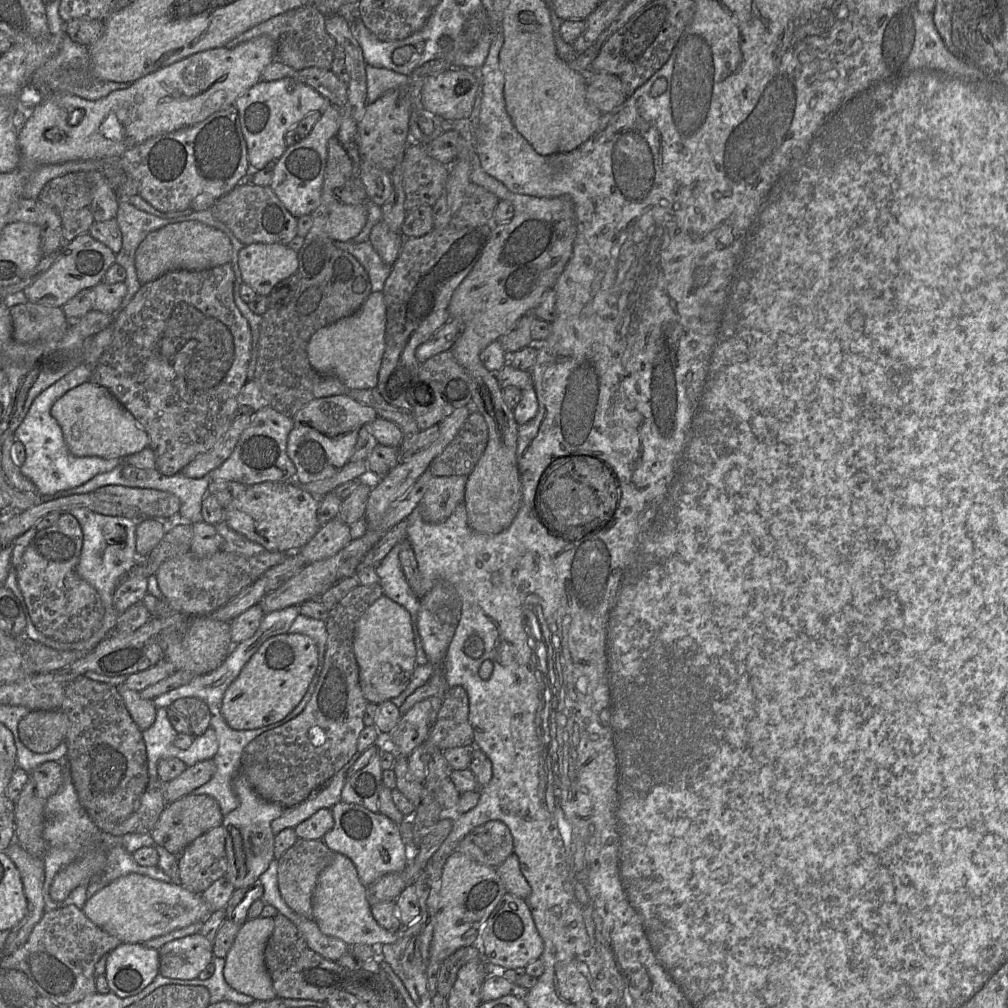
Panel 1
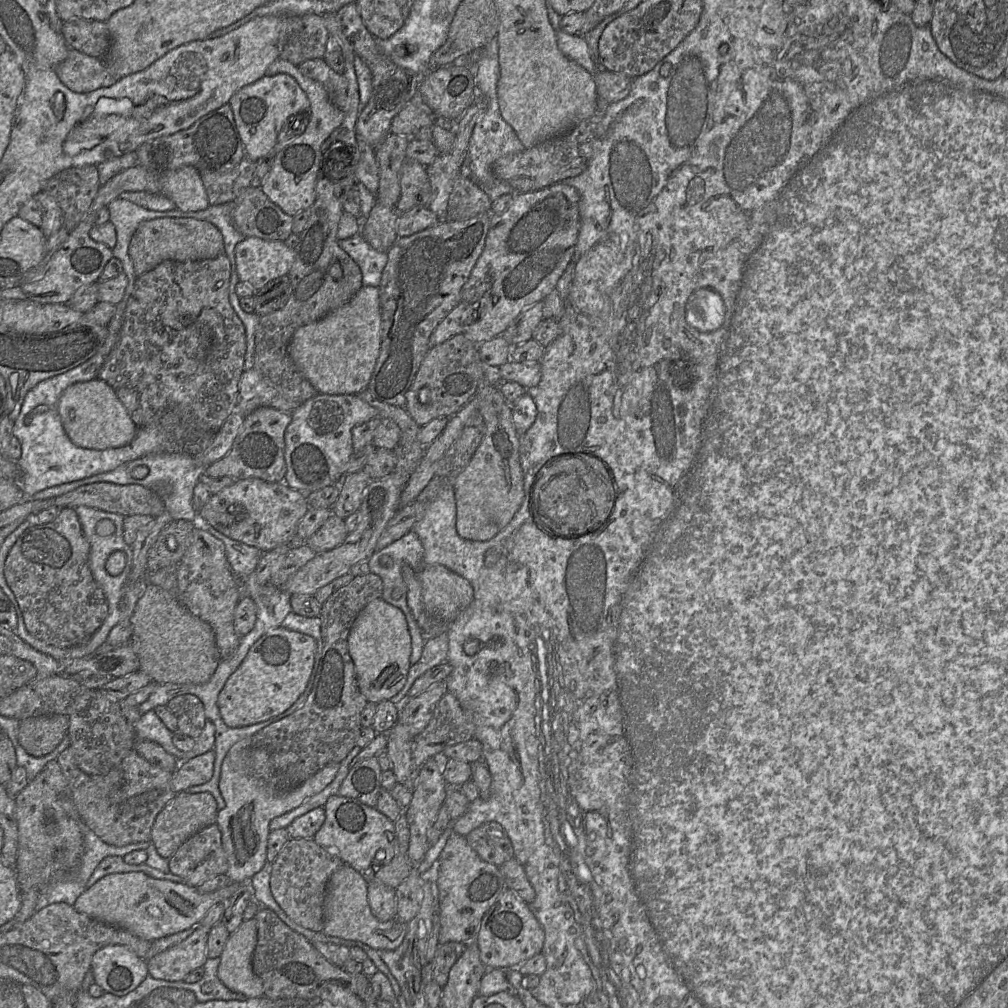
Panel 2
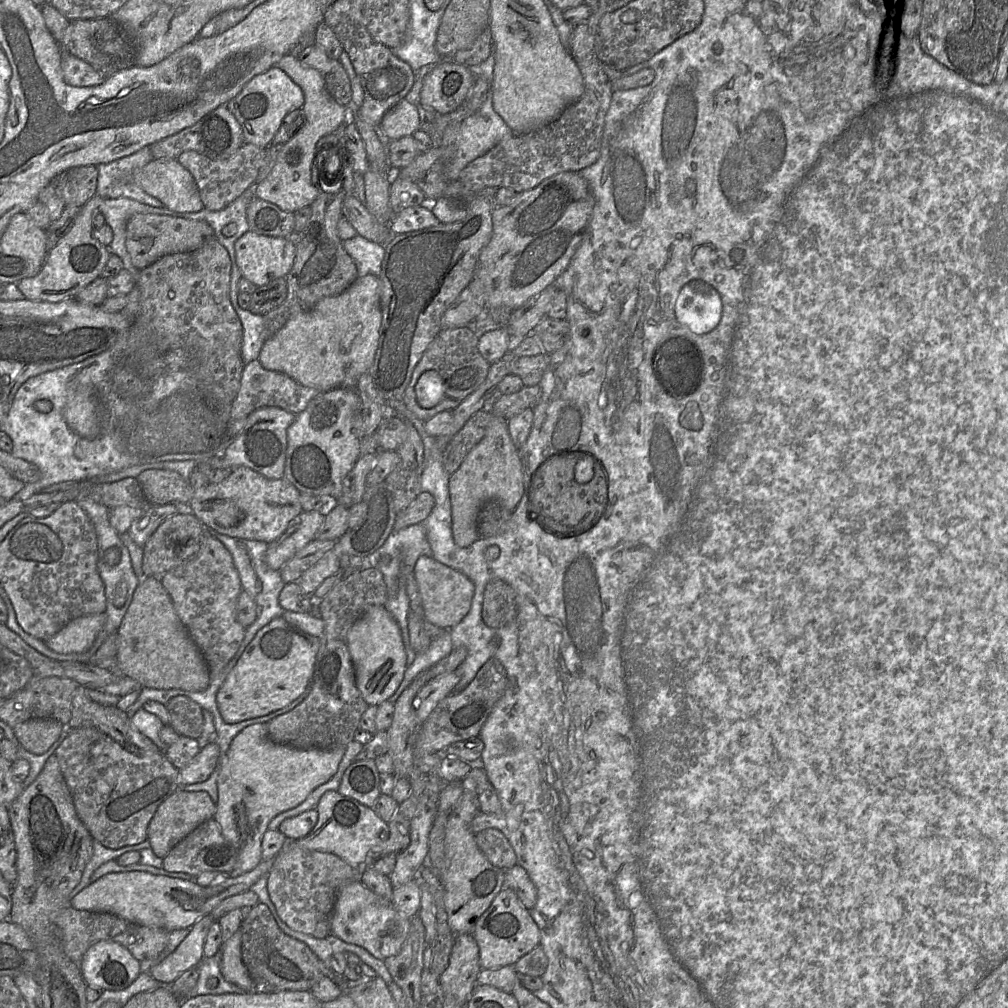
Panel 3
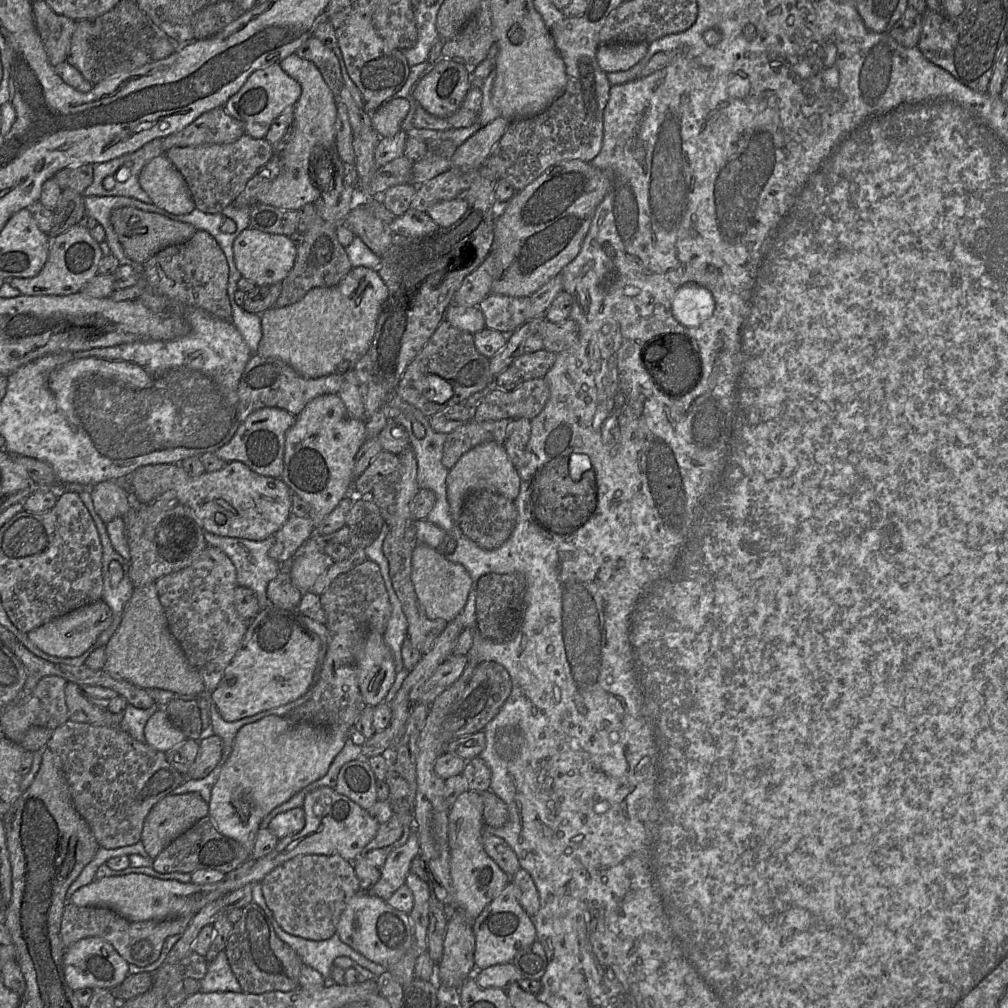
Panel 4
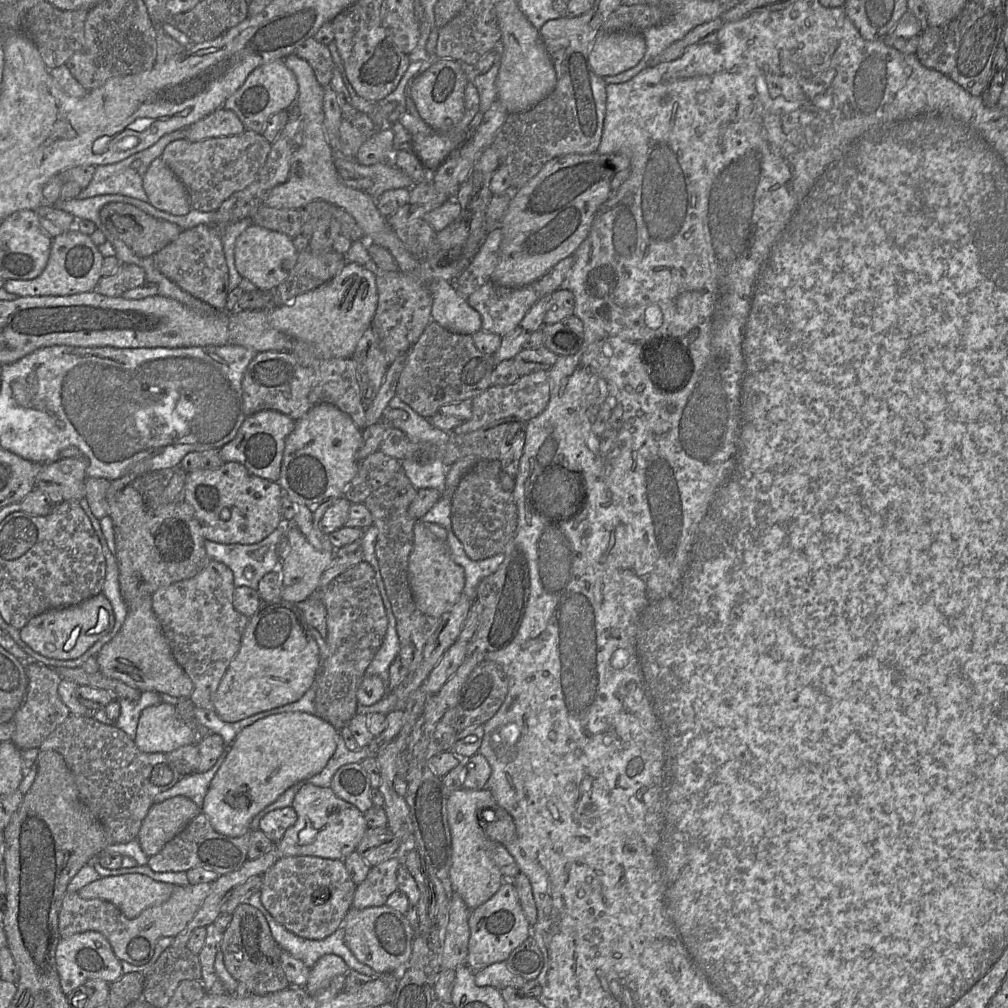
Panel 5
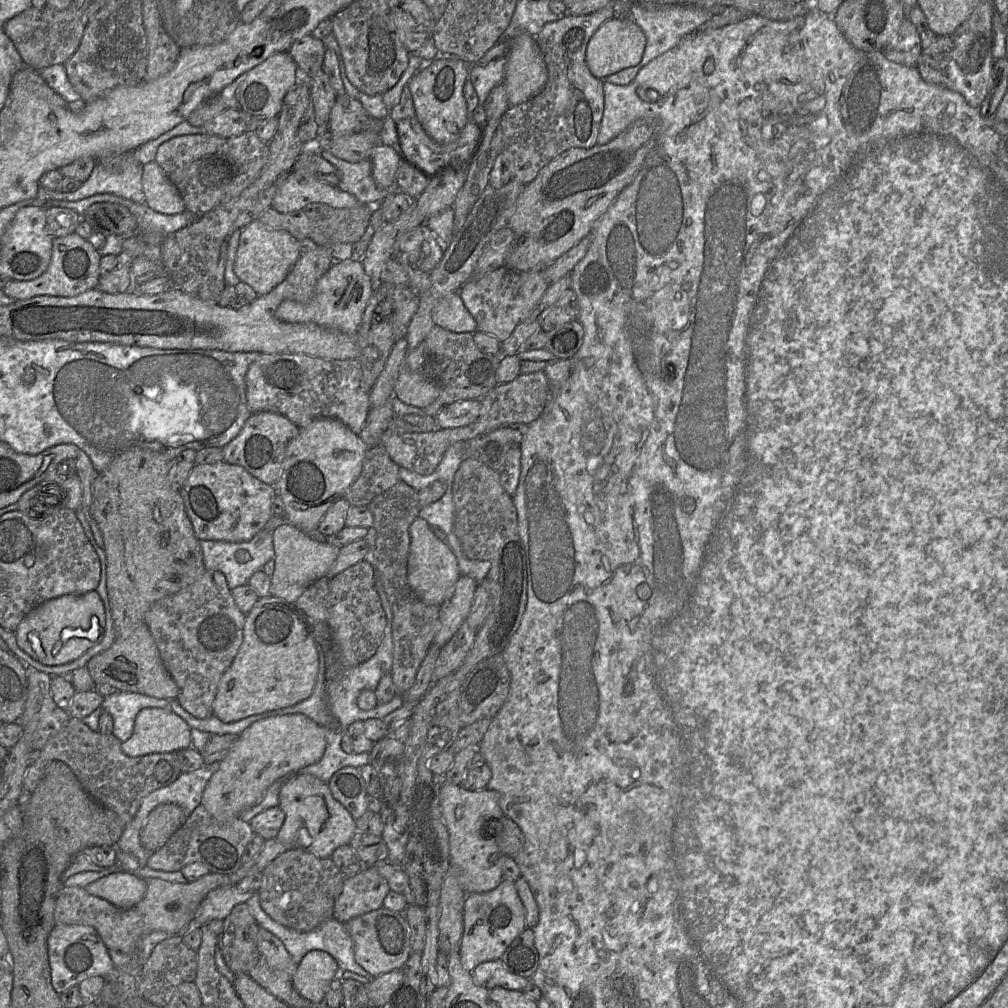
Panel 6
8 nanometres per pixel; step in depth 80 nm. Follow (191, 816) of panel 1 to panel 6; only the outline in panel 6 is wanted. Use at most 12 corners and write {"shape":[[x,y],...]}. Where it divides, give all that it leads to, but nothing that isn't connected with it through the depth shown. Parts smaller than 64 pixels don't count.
{"shape":[[173,803],[154,808],[140,833],[156,852],[187,817]]}

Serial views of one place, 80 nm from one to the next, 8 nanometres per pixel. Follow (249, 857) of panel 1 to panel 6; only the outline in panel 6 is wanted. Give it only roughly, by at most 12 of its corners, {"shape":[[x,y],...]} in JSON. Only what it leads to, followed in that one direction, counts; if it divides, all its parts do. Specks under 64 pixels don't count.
{"shape":[[301,713],[254,722],[219,761],[202,805],[239,818],[276,780],[323,757]]}

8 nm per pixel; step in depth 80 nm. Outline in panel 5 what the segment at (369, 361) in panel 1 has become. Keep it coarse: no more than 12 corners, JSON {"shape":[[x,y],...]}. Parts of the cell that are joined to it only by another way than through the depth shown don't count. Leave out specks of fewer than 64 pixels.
{"shape":[[347,262],[271,309],[303,366],[352,358],[378,307],[377,271]]}

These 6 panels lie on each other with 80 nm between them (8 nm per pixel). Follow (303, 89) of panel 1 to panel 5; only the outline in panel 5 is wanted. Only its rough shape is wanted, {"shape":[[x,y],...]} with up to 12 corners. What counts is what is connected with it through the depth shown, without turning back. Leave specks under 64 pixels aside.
{"shape":[[284,60],[254,69],[223,103],[262,134],[291,107],[298,82]]}

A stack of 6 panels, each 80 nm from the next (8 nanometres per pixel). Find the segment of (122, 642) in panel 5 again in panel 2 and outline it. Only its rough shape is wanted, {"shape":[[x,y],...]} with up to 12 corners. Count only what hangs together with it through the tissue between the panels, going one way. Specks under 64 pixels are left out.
{"shape":[[148,583],[133,614],[139,671],[203,684],[221,656],[207,622]]}

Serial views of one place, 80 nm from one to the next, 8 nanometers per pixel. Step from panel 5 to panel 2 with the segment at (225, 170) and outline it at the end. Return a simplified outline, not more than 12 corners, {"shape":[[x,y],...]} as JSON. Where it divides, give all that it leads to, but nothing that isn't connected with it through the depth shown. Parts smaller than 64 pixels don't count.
{"shape":[[245,156],[227,173],[199,172],[210,205],[234,201],[257,164]]}

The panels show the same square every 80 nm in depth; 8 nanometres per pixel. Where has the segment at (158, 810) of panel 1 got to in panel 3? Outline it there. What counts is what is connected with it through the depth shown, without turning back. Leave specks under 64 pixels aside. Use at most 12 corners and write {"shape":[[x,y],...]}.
{"shape":[[66,727],[55,755],[76,812],[109,849],[146,841],[179,788],[161,750]]}

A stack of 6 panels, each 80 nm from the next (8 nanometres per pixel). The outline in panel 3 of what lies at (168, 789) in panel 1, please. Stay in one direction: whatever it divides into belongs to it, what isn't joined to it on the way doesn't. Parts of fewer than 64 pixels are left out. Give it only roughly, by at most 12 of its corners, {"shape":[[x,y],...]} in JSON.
{"shape":[[207,743],[179,770],[178,786],[206,781],[214,771],[218,745]]}

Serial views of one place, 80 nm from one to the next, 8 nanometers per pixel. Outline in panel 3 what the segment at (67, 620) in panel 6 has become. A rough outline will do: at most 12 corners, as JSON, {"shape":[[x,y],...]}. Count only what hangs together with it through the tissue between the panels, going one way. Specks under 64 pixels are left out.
{"shape":[[106,612],[71,620],[45,643],[60,654],[88,650]]}

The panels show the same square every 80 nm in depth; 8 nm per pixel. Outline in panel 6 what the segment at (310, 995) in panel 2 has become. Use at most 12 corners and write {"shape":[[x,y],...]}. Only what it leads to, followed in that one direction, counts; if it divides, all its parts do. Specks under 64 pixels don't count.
{"shape":[[246,903],[223,920],[218,947],[235,975],[261,958]]}

